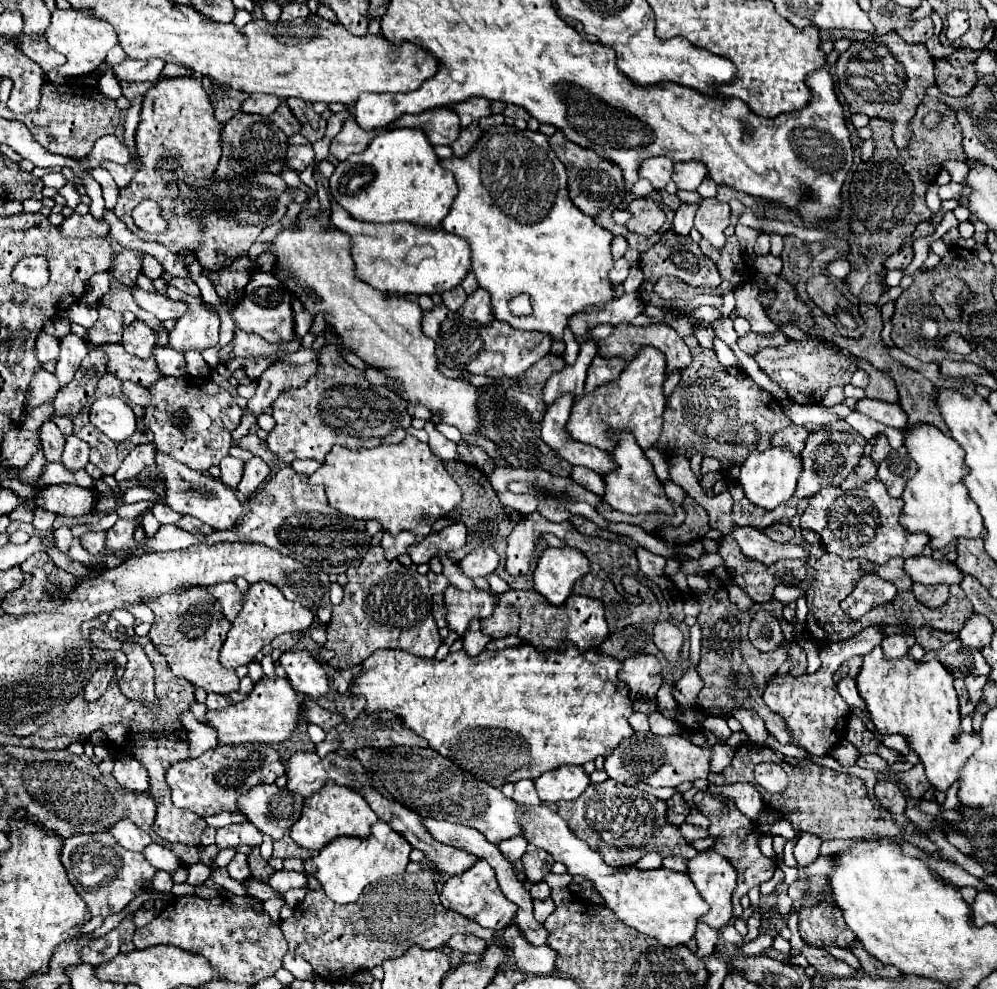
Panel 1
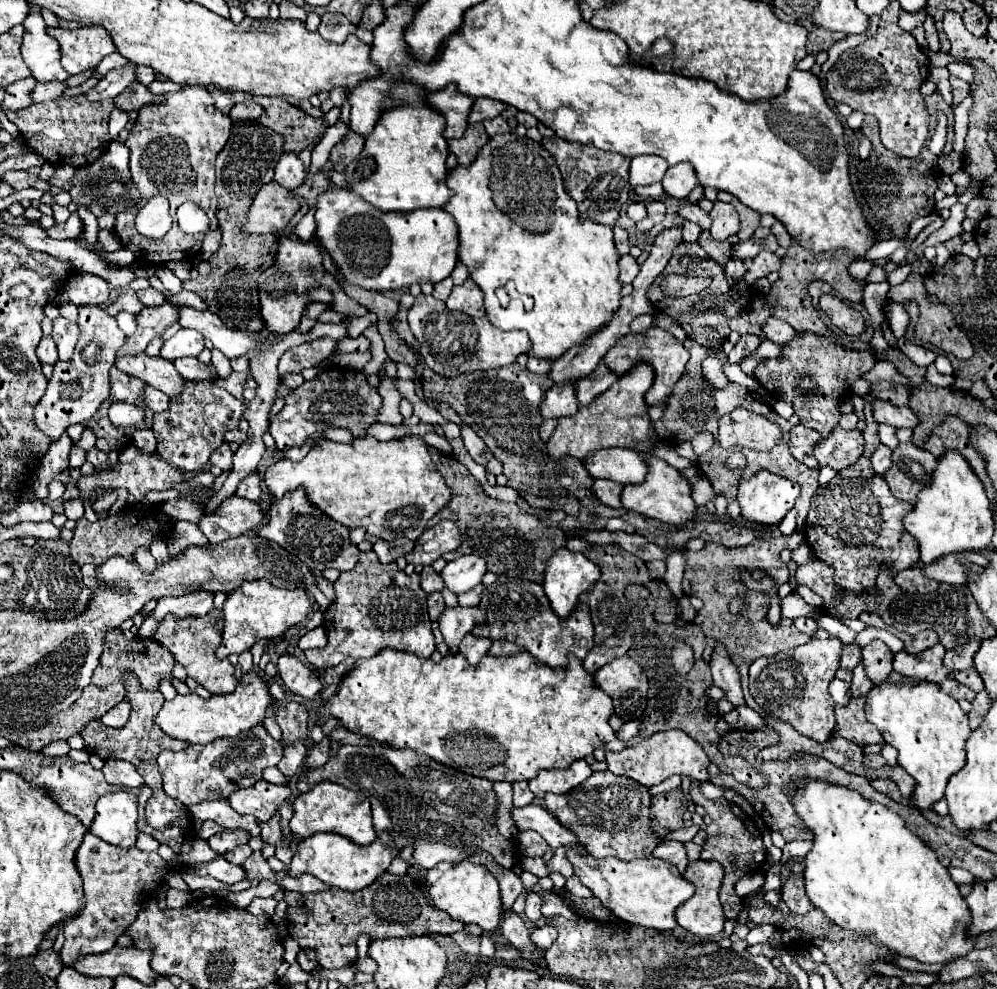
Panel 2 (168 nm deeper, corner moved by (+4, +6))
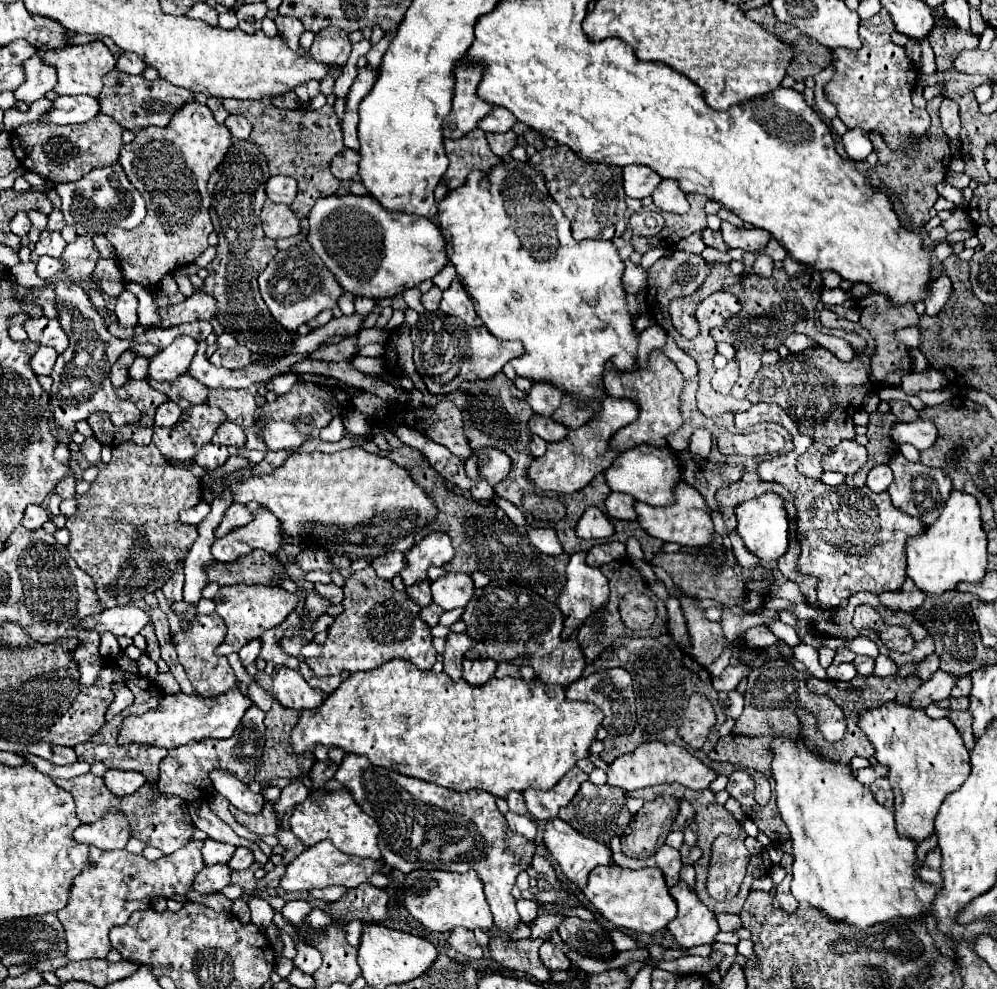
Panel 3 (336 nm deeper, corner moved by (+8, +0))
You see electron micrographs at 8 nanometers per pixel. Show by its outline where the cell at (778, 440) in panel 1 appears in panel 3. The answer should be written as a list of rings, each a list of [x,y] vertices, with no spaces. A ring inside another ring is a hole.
[[[812,442],[812,446],[798,458],[796,462],[796,468],[798,472],[802,472],[804,476],[810,476],[810,478],[820,478],[822,476],[822,466],[820,466],[820,460],[822,456],[830,452],[824,444],[820,442]]]

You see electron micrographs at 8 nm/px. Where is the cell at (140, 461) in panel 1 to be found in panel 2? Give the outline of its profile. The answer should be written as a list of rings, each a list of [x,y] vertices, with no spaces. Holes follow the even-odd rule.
[[[136,430],[134,432],[134,444],[144,450],[144,452],[154,452],[156,450],[156,438],[152,430]]]

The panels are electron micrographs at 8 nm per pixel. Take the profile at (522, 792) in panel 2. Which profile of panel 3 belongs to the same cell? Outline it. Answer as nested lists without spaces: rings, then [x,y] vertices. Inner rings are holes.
[[[514,790],[514,792],[510,792],[510,794],[506,796],[506,800],[508,800],[508,806],[510,806],[510,812],[514,812],[514,814],[520,814],[520,816],[528,812],[522,792],[516,792],[516,790]]]

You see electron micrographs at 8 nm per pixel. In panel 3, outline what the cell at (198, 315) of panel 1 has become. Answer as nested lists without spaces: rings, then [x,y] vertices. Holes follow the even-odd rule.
[[[178,336],[160,354],[150,358],[148,376],[152,376],[154,380],[162,380],[162,382],[178,378],[190,366],[192,358],[196,356],[196,348],[198,348],[198,342],[194,338]]]

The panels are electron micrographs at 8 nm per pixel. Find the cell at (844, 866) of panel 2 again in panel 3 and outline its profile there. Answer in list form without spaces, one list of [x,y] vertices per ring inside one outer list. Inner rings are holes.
[[[776,736],[772,750],[776,804],[790,830],[794,848],[792,896],[798,902],[806,900],[830,920],[846,922],[858,930],[896,918],[922,920],[924,916],[930,916],[930,906],[934,904],[934,896],[940,892],[940,886],[920,880],[918,870],[924,862],[916,856],[916,842],[898,834],[894,814],[874,800],[870,788],[856,780],[852,768],[848,764],[830,762],[814,754],[800,740],[794,742],[786,736]]]

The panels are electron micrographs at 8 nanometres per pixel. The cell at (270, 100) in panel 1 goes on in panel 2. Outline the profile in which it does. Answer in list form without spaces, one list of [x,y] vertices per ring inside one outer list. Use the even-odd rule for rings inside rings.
[[[244,100],[242,104],[236,104],[230,110],[230,118],[234,122],[240,122],[240,120],[256,120],[260,114],[262,114],[262,106],[258,106],[254,100]]]

